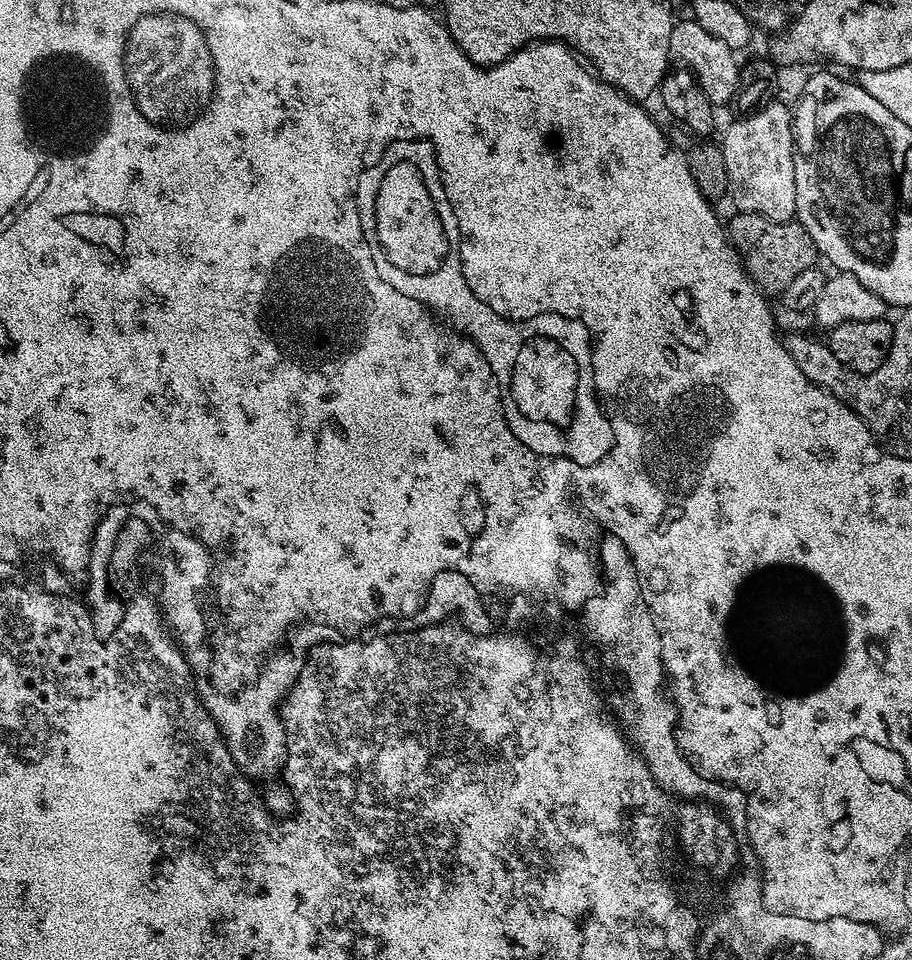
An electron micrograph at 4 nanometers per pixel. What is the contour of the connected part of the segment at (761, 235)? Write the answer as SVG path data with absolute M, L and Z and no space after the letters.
M737 211L735 215L732 221L727 221L726 231L744 261L744 268L761 292L782 294L794 277L817 263L814 242L798 222L774 222L765 216L742 211Z

